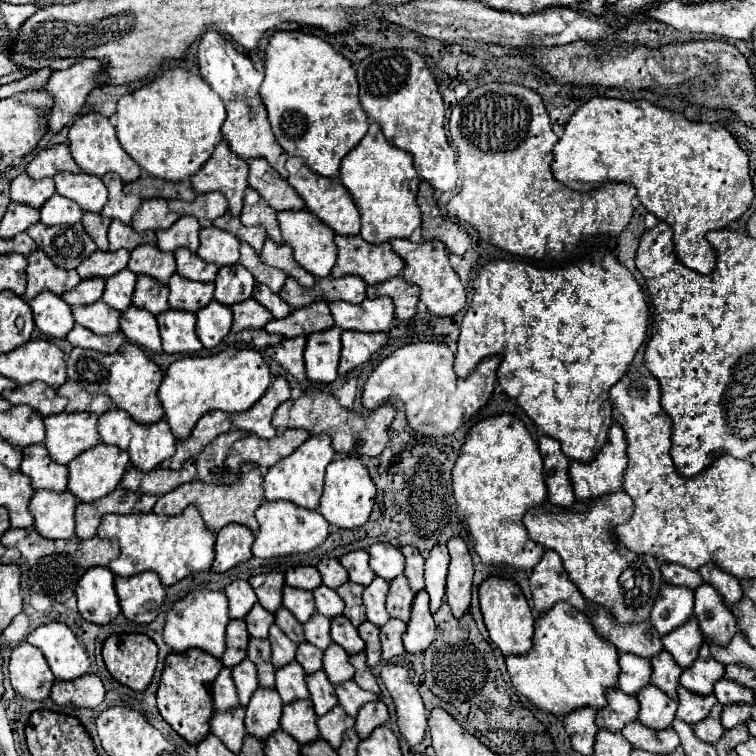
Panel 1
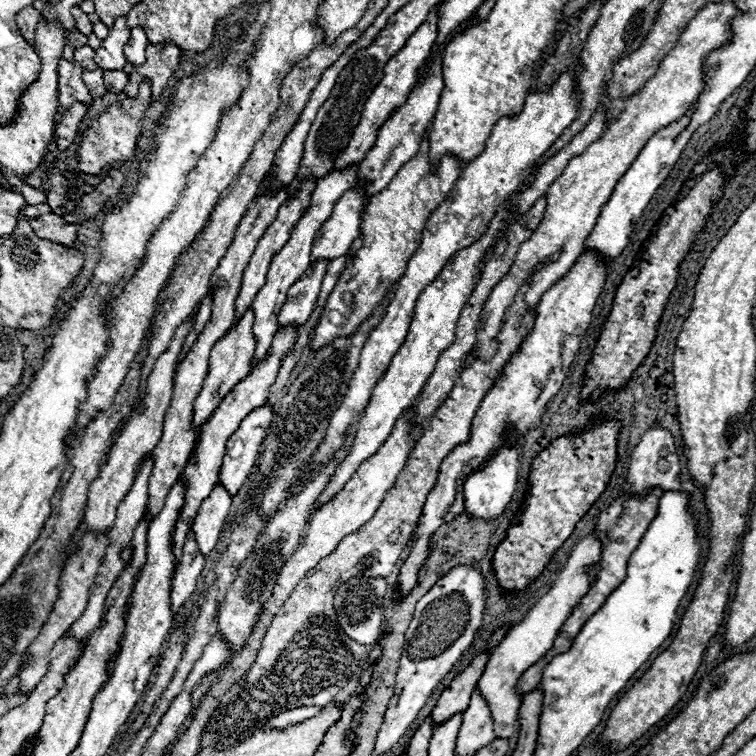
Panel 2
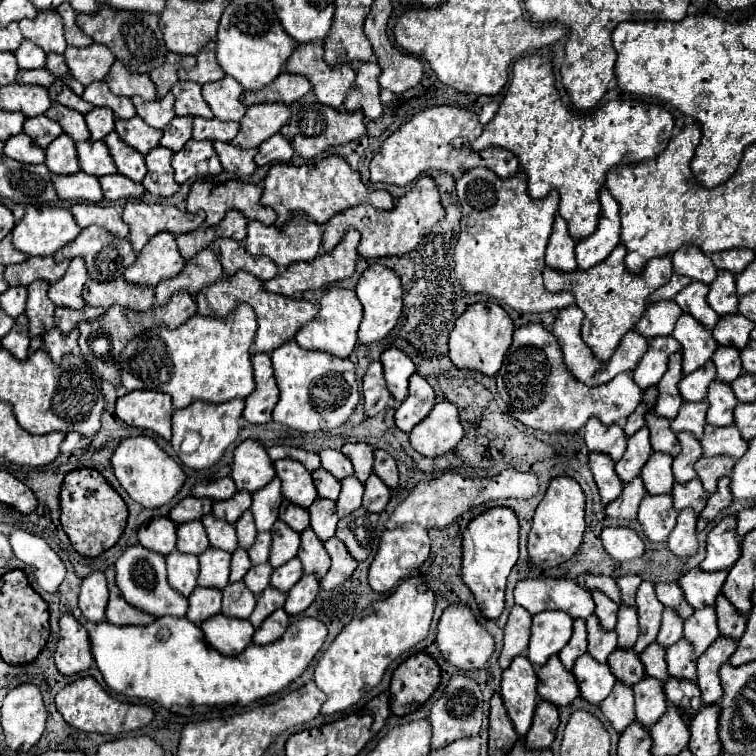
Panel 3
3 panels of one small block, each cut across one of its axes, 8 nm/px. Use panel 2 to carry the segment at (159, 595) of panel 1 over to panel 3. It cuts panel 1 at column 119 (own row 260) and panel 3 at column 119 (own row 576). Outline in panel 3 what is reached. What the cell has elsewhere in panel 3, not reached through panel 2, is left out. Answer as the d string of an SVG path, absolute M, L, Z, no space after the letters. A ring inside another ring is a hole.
M134 390L118 398L116 416L130 426L152 430L164 440L172 434L172 398L156 390Z

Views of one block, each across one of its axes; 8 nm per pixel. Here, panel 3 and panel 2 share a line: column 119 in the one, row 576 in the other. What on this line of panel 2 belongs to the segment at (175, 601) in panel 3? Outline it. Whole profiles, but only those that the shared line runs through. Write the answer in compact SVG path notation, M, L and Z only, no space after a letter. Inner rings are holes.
M592 534L582 538L576 544L576 548L572 550L564 570L558 574L558 580L554 582L552 590L536 602L536 606L528 612L528 616L520 624L510 628L510 632L502 638L502 642L490 654L486 668L484 668L484 674L482 674L476 688L480 690L482 698L488 702L488 708L492 710L492 724L496 730L496 738L514 736L518 708L520 708L520 696L516 694L516 684L518 684L522 672L528 670L534 662L538 662L552 648L552 642L558 634L558 628L564 624L564 620L572 612L574 604L588 592L586 566L600 558L600 550L602 550L600 540L594 538Z

